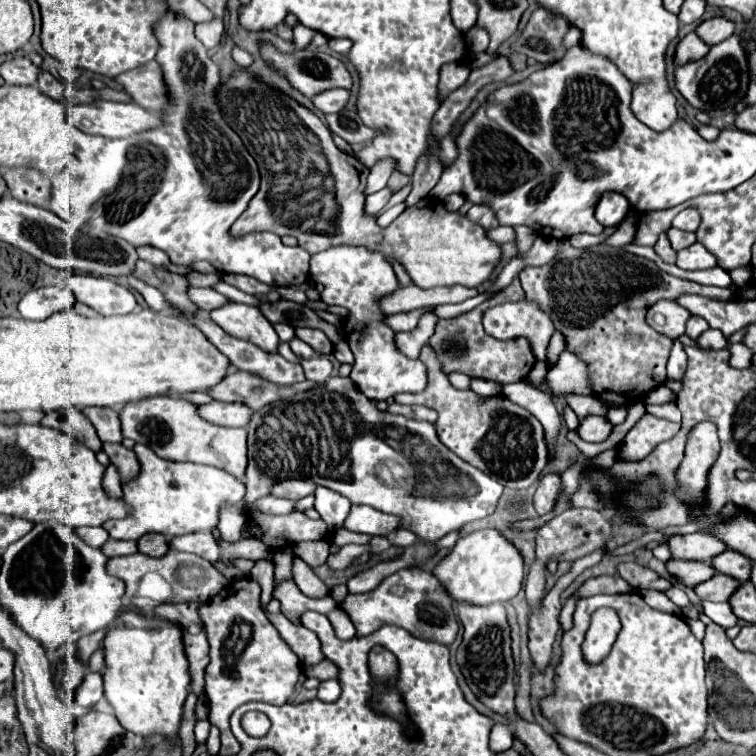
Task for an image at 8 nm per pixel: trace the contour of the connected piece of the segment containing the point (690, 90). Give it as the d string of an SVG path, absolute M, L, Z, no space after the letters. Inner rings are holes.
M732 34L724 42L716 44L704 58L678 66L676 88L694 108L704 112L736 106L746 96L746 90L748 90L748 62L738 36Z

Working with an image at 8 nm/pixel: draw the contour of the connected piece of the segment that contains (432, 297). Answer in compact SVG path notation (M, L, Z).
M416 284L404 286L396 290L394 294L386 296L382 300L382 310L386 314L398 314L398 312L410 312L416 308L428 308L428 306L440 306L440 304L458 304L472 296L476 296L476 288L466 286L448 286L448 288L434 288L434 290L422 290Z

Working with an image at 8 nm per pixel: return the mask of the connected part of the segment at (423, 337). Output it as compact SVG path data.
M428 310L422 314L418 326L412 330L412 332L400 332L398 334L398 344L400 344L400 350L406 354L406 356L412 356L412 358L418 358L420 350L428 344L430 336L434 334L434 326L440 318L434 314L434 310Z

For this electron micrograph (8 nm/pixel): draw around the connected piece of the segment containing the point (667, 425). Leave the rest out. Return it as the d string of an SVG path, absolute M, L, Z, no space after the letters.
M644 414L620 444L620 460L642 460L660 442L674 438L678 432L680 424Z

